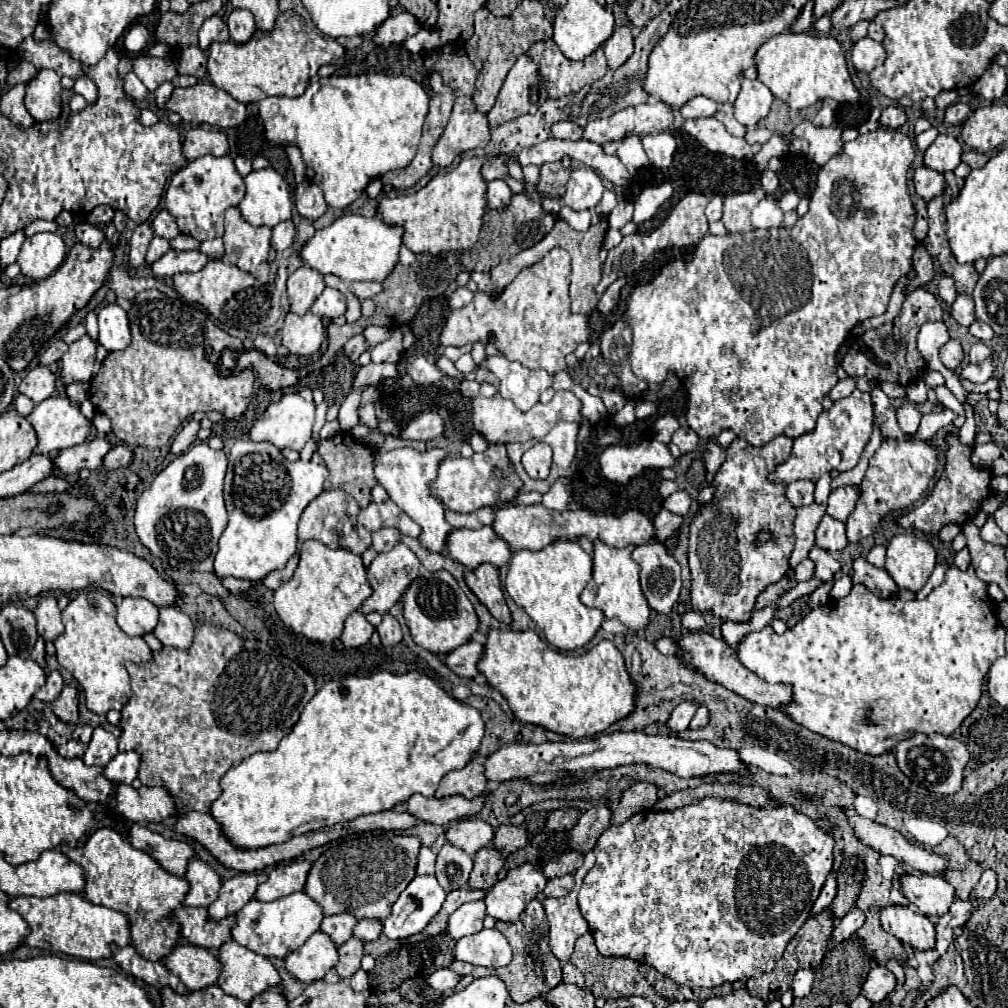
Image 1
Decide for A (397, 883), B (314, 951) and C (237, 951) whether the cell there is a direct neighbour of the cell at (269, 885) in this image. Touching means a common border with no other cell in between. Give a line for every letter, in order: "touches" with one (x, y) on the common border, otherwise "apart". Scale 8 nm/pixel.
A: touches (306, 876)
B: apart
C: apart

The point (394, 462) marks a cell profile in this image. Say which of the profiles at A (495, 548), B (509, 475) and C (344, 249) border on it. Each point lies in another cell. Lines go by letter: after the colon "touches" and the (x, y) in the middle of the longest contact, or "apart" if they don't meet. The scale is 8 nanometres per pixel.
A: touches (447, 539)
B: touches (434, 479)
C: apart

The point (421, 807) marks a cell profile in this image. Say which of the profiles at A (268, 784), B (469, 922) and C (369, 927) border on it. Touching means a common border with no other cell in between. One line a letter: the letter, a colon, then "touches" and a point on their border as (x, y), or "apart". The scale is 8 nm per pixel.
A: touches (419, 794)
B: apart
C: apart

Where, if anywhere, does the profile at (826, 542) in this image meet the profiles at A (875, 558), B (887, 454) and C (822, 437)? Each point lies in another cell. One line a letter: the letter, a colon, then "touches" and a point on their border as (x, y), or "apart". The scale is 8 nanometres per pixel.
A: apart
B: touches (845, 533)
C: apart

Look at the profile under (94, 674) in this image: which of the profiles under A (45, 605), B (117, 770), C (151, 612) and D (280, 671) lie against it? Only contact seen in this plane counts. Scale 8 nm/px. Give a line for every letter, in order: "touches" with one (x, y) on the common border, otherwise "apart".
A: touches (63, 626)
B: apart
C: touches (120, 627)
D: touches (130, 676)

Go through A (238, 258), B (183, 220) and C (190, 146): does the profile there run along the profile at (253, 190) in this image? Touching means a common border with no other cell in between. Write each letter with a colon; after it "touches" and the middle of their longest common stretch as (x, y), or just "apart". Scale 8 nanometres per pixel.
A: touches (250, 223)
B: touches (244, 192)
C: apart

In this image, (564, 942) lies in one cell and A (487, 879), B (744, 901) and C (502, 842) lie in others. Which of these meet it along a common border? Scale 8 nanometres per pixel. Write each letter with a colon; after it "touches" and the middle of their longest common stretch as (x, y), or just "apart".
A: apart
B: touches (580, 888)
C: apart

